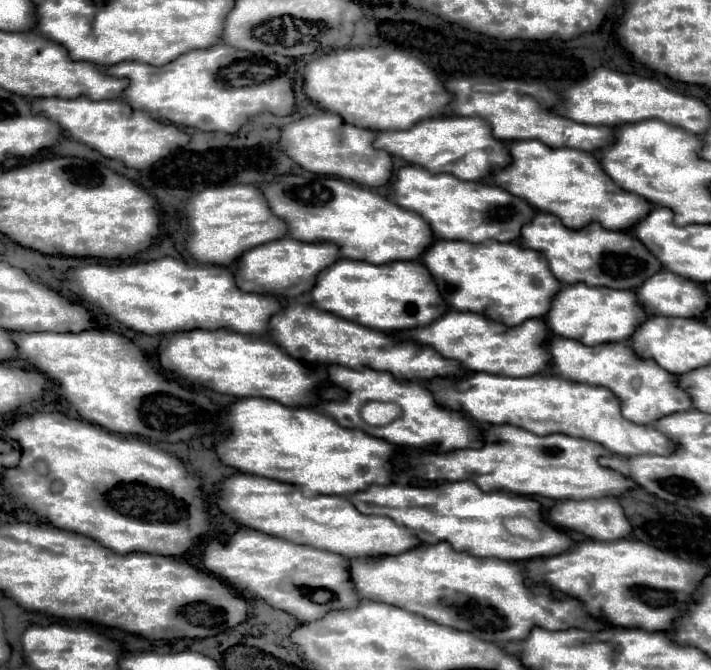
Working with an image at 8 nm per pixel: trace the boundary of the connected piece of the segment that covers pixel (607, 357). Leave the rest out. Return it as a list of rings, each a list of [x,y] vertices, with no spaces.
[[[551,338],[549,344],[553,356],[553,372],[581,384],[597,384],[613,390],[621,400],[623,416],[635,424],[653,424],[657,418],[691,410],[693,400],[685,390],[677,386],[675,374],[661,370],[657,362],[641,362],[641,358],[633,358],[633,350],[629,350],[629,342],[619,344],[599,344],[599,346],[585,346],[577,340],[569,338]]]

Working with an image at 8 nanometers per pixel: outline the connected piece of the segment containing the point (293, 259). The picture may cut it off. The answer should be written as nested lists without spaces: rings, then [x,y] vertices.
[[[281,238],[267,242],[265,246],[257,246],[239,258],[235,268],[237,286],[249,292],[269,292],[283,298],[297,298],[311,292],[317,276],[339,258],[341,256],[337,244],[309,244],[295,238]]]

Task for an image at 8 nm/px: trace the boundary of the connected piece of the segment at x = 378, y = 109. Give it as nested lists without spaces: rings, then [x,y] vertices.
[[[337,48],[329,54],[313,60],[305,68],[305,94],[317,102],[321,108],[339,114],[347,122],[369,128],[369,130],[407,130],[409,126],[425,120],[425,118],[437,118],[443,116],[449,102],[453,100],[451,92],[443,86],[439,76],[417,56],[397,50],[397,48]]]

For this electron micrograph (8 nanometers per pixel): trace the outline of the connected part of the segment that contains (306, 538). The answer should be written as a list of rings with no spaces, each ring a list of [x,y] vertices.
[[[237,474],[227,478],[221,492],[223,496],[219,500],[219,508],[243,526],[261,530],[263,534],[285,538],[289,542],[301,542],[307,546],[317,546],[319,550],[345,554],[345,558],[401,554],[405,550],[413,550],[413,546],[421,546],[421,540],[409,528],[399,526],[385,516],[361,514],[347,496],[305,496],[297,486],[273,482],[269,478],[253,474]]]

